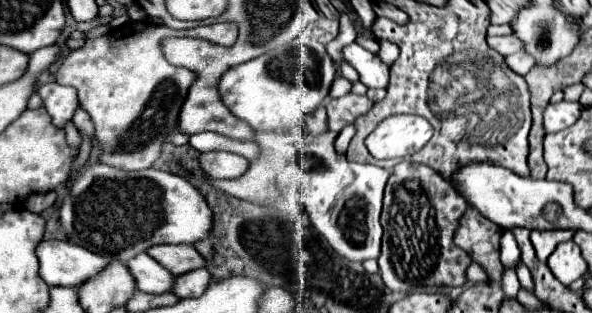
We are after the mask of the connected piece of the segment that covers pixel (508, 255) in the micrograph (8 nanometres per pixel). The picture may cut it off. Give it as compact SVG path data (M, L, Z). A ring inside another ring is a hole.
M505 231L501 237L501 263L507 267L515 267L519 261L519 247L511 231Z

